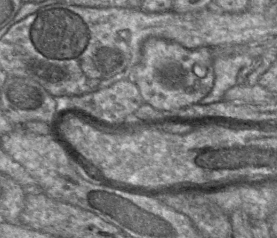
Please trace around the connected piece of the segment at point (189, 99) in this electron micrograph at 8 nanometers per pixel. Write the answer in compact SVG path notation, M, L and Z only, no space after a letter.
M148 38L142 46L141 60L133 67L129 79L138 87L143 101L157 110L170 111L197 104L213 87L212 49L187 49L169 40Z

